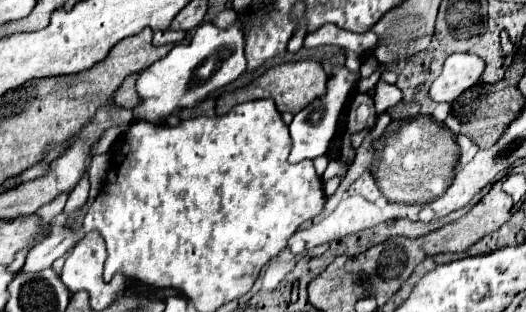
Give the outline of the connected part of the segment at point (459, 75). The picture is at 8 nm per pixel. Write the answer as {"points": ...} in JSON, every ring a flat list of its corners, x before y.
{"points":[[450,54,442,74,430,88,434,102,454,102,464,90,474,86,484,72,484,60,474,54]]}

